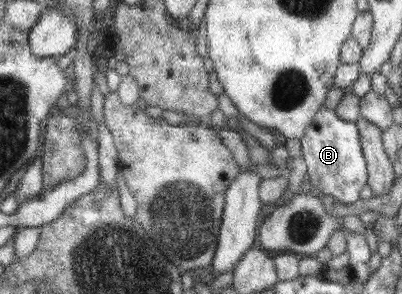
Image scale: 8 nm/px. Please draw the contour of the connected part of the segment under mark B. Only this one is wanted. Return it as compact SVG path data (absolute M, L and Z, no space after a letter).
M322 106L305 130L301 142L303 158L307 164L306 181L319 196L331 196L341 204L357 202L359 192L368 181L366 161L362 152L360 134L354 123L342 119L333 109Z

